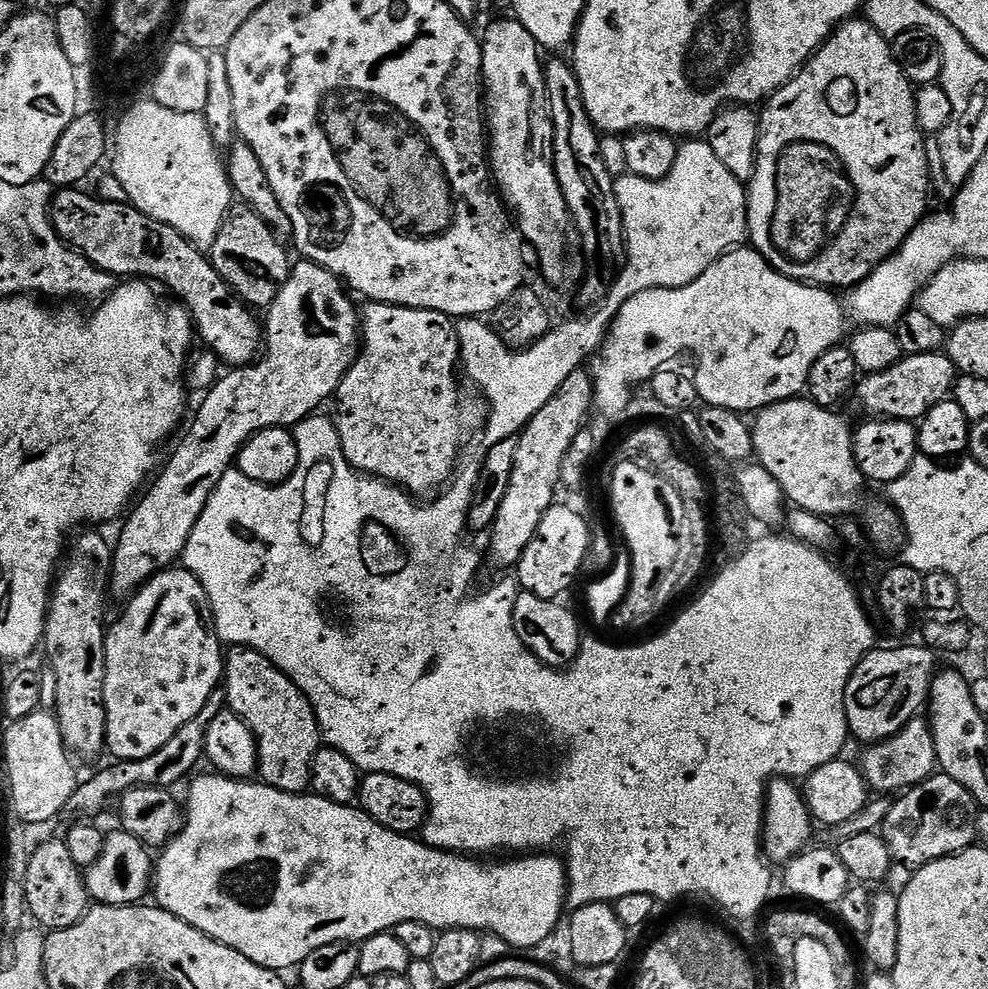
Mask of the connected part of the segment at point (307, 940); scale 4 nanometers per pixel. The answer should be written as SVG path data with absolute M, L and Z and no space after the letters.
M197 775L187 785L189 786L188 804L186 800L186 811L183 813L184 824L180 827L180 831L164 845L159 853L160 860L158 856L154 864L155 903L210 938L238 950L238 954L242 954L247 960L263 968L295 969L309 954L318 950L318 946L330 946L334 942L363 942L380 932L392 932L402 922L422 922L434 930L465 928L471 932L491 934L505 940L509 949L512 950L536 948L543 940L551 938L552 931L560 924L560 915L566 912L568 873L559 855L528 854L523 858L501 859L504 860L501 864L483 864L480 861L483 859L473 858L468 854L446 852L442 848L432 848L429 844L425 844L423 839L390 830L374 822L374 818L370 818L356 806L335 804L315 794L283 792L263 782L245 782L231 780L229 776L211 775Z

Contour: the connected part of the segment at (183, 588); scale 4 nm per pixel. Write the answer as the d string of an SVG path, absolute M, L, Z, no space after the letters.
M173 566L159 572L156 576L151 576L146 583L137 590L137 592L127 601L124 613L120 616L120 621L116 625L107 629L104 638L104 649L106 650L106 682L104 683L104 709L106 710L106 741L107 751L113 752L117 761L122 760L141 760L142 758L150 758L150 754L154 754L162 746L166 746L166 742L170 742L170 738L174 738L174 734L178 734L178 730L182 730L182 726L186 726L186 722L190 722L202 710L202 706L206 706L206 702L221 687L222 677L224 675L224 662L226 659L225 649L220 643L220 638L216 634L216 625L212 623L212 608L208 604L208 595L206 590L202 590L202 582L198 582L198 578L194 573L188 571L183 566Z

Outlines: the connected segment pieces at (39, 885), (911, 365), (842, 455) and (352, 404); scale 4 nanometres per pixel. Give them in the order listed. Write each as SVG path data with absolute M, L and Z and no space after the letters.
M45 839L33 851L26 870L26 902L28 912L37 925L44 930L69 928L87 914L90 897L84 885L84 872L81 865L70 858L70 850L63 839Z
M943 351L904 356L886 370L867 373L855 385L854 397L869 412L869 417L918 422L938 402L953 395L957 379L954 362Z
M793 398L791 400L779 400L777 404L769 404L766 408L761 408L758 415L755 417L754 423L751 425L752 430L752 450L755 459L758 463L770 472L777 479L778 486L784 492L787 503L789 505L801 508L802 510L810 510L819 516L826 516L829 518L837 518L836 516L848 516L860 504L860 499L864 496L864 487L866 481L864 475L858 470L856 459L852 453L852 437L854 435L853 425L848 425L842 417L839 416L839 411L823 408L814 403L813 400L807 398Z
M368 302L362 308L362 343L356 354L356 361L349 366L348 372L342 378L334 397L336 404L336 416L334 423L340 435L340 445L346 454L349 464L357 472L375 477L377 480L387 480L390 484L395 484L397 488L402 488L409 495L416 498L428 498L435 495L440 489L451 481L456 465L462 455L464 443L472 435L479 433L486 423L486 404L479 395L467 396L460 389L461 377L458 375L458 365L460 363L460 343L456 337L456 324L453 317L435 312L434 310L422 310L421 308L400 308L396 304L378 304Z

